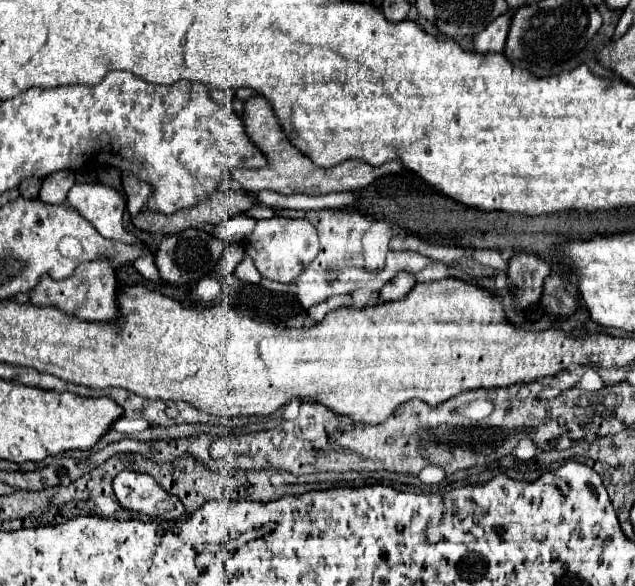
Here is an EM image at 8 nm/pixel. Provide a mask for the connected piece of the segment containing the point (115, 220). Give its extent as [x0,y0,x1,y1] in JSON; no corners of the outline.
[68,184,138,244]

